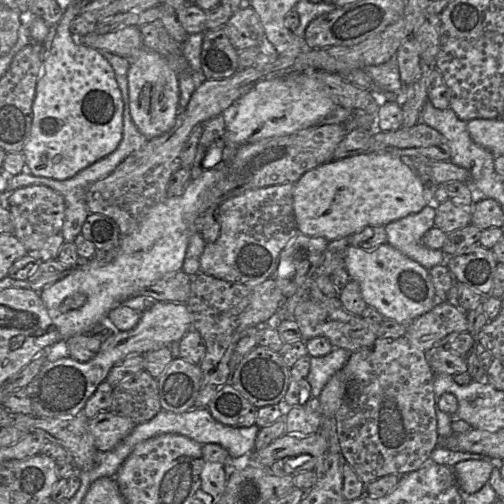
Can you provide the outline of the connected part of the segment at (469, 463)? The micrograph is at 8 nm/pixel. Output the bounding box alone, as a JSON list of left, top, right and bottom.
[452,458,495,494]

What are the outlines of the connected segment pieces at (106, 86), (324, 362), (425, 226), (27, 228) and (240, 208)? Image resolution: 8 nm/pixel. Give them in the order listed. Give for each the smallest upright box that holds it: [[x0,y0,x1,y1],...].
[[23,2,124,180],[306,348,352,398],[385,206,444,269],[6,185,65,252],[200,183,298,284]]

